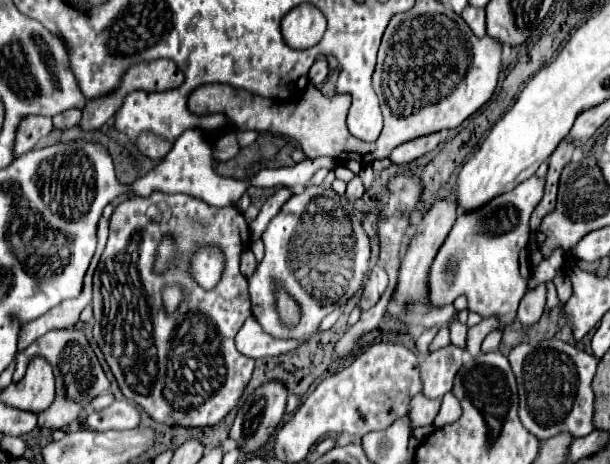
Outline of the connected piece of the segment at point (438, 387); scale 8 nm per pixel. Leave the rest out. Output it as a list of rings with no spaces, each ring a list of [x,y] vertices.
[[[442,348],[432,352],[420,364],[420,378],[424,382],[424,394],[430,398],[442,398],[452,390],[454,378],[462,366],[462,348]]]

